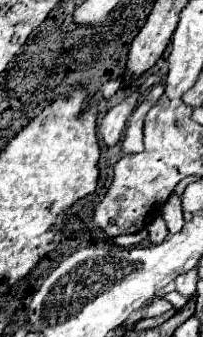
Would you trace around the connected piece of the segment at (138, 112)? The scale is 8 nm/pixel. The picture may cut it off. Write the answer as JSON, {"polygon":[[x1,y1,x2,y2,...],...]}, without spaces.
{"polygon":[[153,86,151,92,145,96,145,100,133,110,133,114,129,118,129,126,127,126,123,142,121,142,123,156,143,152,143,118,157,104,161,94,163,94,163,86]]}

